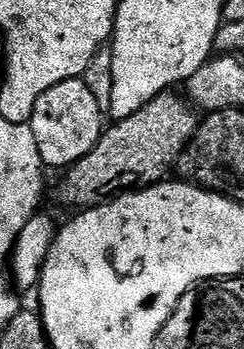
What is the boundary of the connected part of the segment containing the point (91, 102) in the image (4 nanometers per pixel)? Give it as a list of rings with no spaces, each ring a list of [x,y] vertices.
[[[77,79],[58,83],[58,87],[50,87],[50,91],[46,91],[46,95],[42,95],[42,99],[38,99],[34,106],[30,124],[34,139],[38,139],[38,151],[45,166],[52,168],[53,165],[54,168],[63,170],[75,161],[81,161],[96,146],[106,128],[102,101],[96,98],[95,91],[86,82],[87,80]]]

